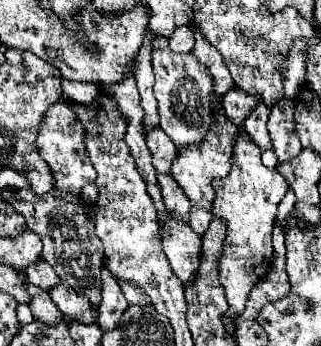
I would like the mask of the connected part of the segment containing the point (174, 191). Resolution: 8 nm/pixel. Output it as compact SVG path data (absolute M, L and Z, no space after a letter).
M159 173L157 181L161 185L161 193L165 199L165 207L173 213L177 213L179 217L185 217L185 221L189 219L189 209L191 209L191 201L189 197L183 193L183 189L179 187L179 183L175 183L175 179L169 173Z

